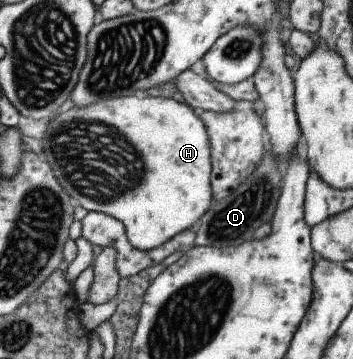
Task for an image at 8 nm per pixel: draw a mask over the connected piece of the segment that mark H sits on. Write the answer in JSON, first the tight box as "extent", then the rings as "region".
{"extent":[40,95,212,251],"region":[[[147,95],[141,99],[135,96],[117,96],[100,99],[87,105],[87,107],[72,106],[59,113],[52,121],[46,124],[45,131],[40,141],[40,157],[51,168],[57,183],[70,197],[74,204],[78,204],[88,212],[104,212],[118,219],[125,228],[128,242],[141,251],[160,246],[175,234],[187,228],[196,227],[197,221],[203,212],[212,204],[210,192],[210,144],[208,135],[201,120],[194,114],[192,108],[183,102],[162,97]]]}

